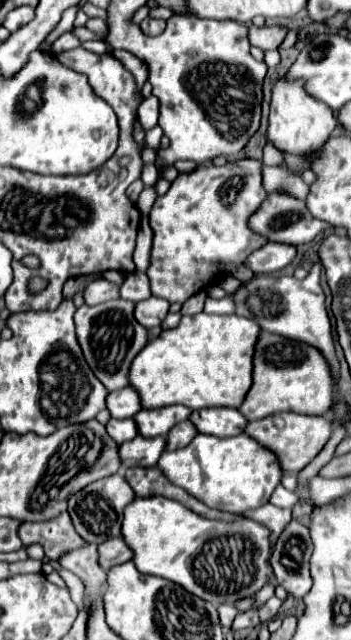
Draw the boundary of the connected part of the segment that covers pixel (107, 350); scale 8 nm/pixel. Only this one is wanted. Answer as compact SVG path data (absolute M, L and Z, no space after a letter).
M113 299L95 307L83 305L75 313L77 339L81 343L83 355L107 391L117 391L129 385L127 373L129 373L131 361L149 341L149 331L133 317L133 309L135 309L133 301Z

